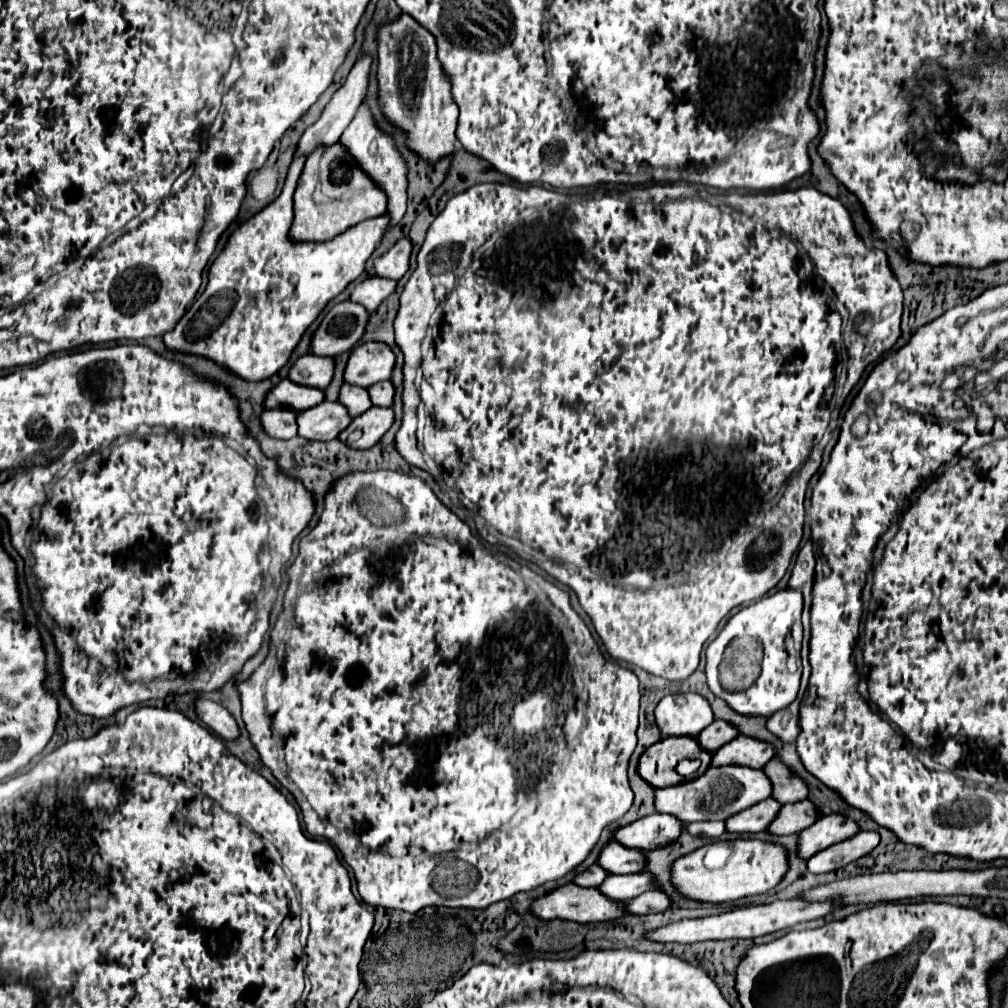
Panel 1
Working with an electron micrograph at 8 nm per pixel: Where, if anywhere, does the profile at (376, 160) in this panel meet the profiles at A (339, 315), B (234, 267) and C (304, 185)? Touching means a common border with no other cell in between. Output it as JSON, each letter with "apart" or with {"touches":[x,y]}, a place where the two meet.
{"A":"apart","B":{"touches":[390,218]},"C":{"touches":[366,172]}}

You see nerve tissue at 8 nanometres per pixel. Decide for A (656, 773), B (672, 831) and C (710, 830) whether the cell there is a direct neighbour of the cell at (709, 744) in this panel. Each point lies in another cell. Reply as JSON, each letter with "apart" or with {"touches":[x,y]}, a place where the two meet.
{"A":{"touches":[702,746]},"B":"apart","C":"apart"}

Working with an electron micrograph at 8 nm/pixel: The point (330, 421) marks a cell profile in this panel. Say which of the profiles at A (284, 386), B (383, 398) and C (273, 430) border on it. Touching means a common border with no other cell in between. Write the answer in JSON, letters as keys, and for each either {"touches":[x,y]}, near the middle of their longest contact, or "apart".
{"A":{"touches":[311,407]},"B":"apart","C":{"touches":[297,423]}}

